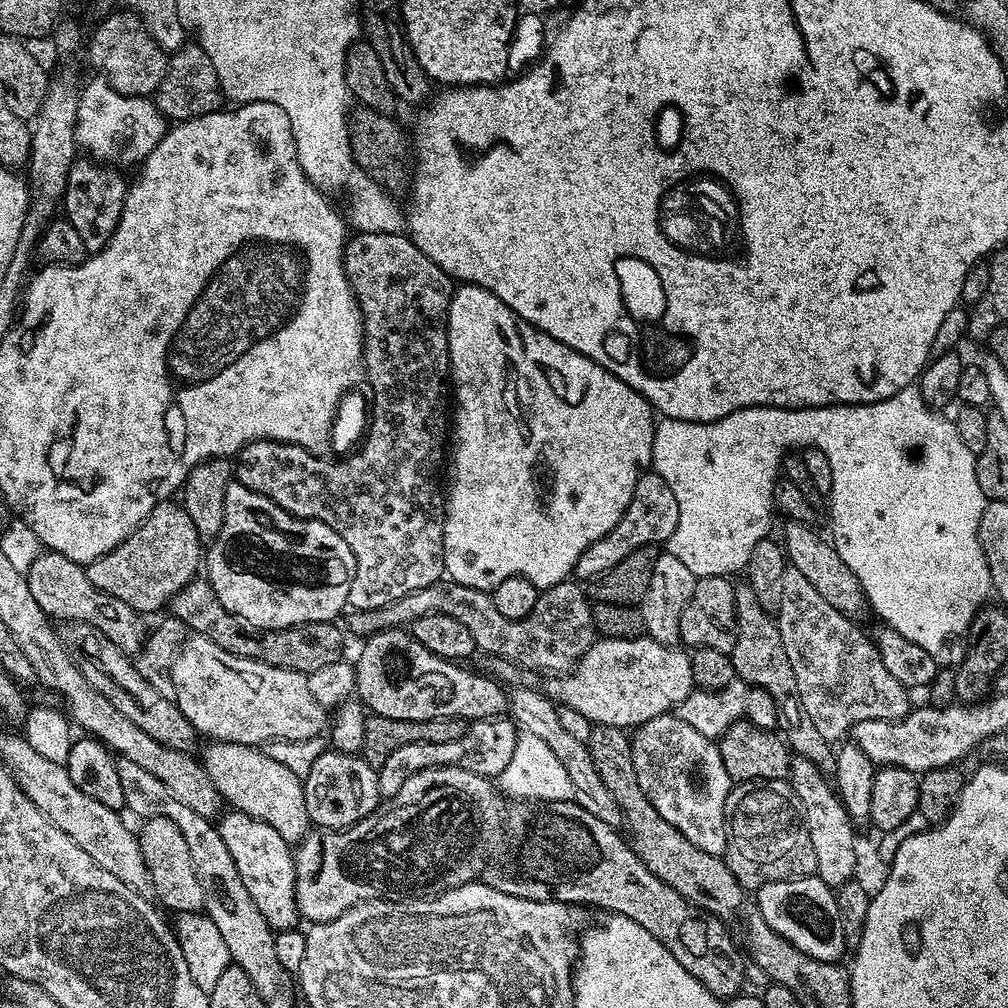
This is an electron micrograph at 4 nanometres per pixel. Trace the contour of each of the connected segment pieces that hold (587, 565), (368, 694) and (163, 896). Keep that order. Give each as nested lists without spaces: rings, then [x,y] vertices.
[[[654,470],[645,471],[644,475],[638,478],[638,486],[634,486],[630,506],[622,514],[618,526],[614,526],[608,536],[598,538],[598,542],[591,544],[582,554],[582,558],[578,558],[574,569],[575,579],[587,582],[598,574],[606,574],[606,570],[610,570],[610,566],[618,566],[618,562],[622,562],[626,554],[634,554],[634,550],[647,544],[667,545],[674,530],[678,530],[678,501],[670,491],[666,478],[662,478]]]
[[[385,628],[363,641],[364,649],[354,660],[355,695],[373,716],[399,720],[429,720],[457,716],[459,720],[491,720],[505,715],[508,692],[491,675],[479,676],[468,666],[443,660],[404,628]]]
[[[161,816],[147,817],[141,824],[144,825],[138,828],[138,839],[142,862],[146,862],[151,891],[156,891],[155,899],[160,899],[172,914],[201,911],[204,907],[202,882],[198,882],[198,874],[194,874],[194,862],[190,862],[190,846],[186,846],[182,830],[178,830],[170,818]]]

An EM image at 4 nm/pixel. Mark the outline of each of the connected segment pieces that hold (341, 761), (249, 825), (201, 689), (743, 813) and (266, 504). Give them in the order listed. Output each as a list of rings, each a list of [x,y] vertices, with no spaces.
[[[324,752],[322,758],[310,766],[310,774],[302,777],[309,825],[320,830],[343,830],[372,815],[382,800],[376,773],[377,769],[371,768],[359,754]]]
[[[235,810],[225,811],[219,817],[218,827],[230,858],[234,858],[234,866],[238,866],[242,886],[254,898],[254,906],[258,906],[262,918],[266,918],[273,930],[297,927],[302,917],[296,908],[296,861],[282,834],[274,826],[266,826],[266,822]]]
[[[189,635],[174,658],[170,675],[174,682],[174,699],[178,710],[182,710],[201,737],[208,736],[204,738],[212,742],[221,740],[260,746],[274,740],[309,740],[321,735],[330,720],[329,713],[310,692],[305,673],[282,670],[257,660],[242,658],[238,654],[230,654],[222,650],[222,646],[214,646],[210,638]]]
[[[745,780],[737,783],[729,792],[724,807],[728,841],[722,859],[746,890],[759,890],[762,885],[770,882],[797,880],[815,873],[814,846],[810,846],[810,834],[808,827],[804,825],[799,806],[800,799],[791,783],[783,780]]]
[[[239,482],[226,486],[226,518],[222,530],[206,548],[206,578],[218,594],[218,602],[263,628],[293,628],[296,624],[313,624],[337,619],[336,615],[347,609],[353,573],[356,571],[356,553],[353,545],[339,536],[330,526],[317,520],[303,520],[291,516],[268,496],[258,494]]]

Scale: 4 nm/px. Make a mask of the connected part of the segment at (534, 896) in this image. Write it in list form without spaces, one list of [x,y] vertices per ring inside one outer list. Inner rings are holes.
[[[553,800],[551,802],[545,803],[543,806],[540,806],[537,808],[540,808],[540,809],[538,809],[536,813],[534,813],[534,814],[531,813],[531,816],[530,816],[531,833],[527,837],[526,843],[524,844],[524,846],[527,849],[527,855],[528,855],[527,860],[524,860],[524,872],[528,872],[528,884],[524,884],[524,888],[520,888],[517,884],[515,884],[515,882],[508,882],[508,884],[503,885],[503,888],[502,888],[503,892],[505,892],[506,894],[510,894],[511,896],[520,896],[524,900],[547,900],[549,902],[555,902],[558,904],[566,904],[569,906],[577,906],[576,904],[593,904],[593,906],[596,908],[605,908],[603,910],[605,913],[619,914],[621,916],[625,916],[626,918],[630,918],[634,922],[638,922],[638,926],[642,926],[642,930],[650,930],[650,934],[654,934],[654,938],[658,938],[658,942],[662,942],[662,946],[666,946],[666,950],[670,950],[670,954],[674,954],[674,958],[678,958],[678,962],[682,962],[682,966],[686,966],[686,970],[690,970],[690,974],[694,974],[694,978],[698,978],[698,982],[702,982],[702,986],[706,986],[706,990],[710,990],[710,994],[714,994],[715,996],[719,996],[721,998],[731,998],[731,997],[737,995],[737,993],[739,993],[741,991],[741,989],[743,989],[740,987],[742,987],[744,984],[744,960],[745,960],[745,957],[742,955],[742,952],[741,952],[742,957],[740,957],[740,952],[738,949],[736,949],[736,944],[734,941],[732,941],[731,934],[728,933],[726,929],[724,929],[724,928],[727,928],[725,921],[721,920],[719,916],[715,916],[714,914],[710,914],[709,912],[703,912],[702,909],[699,908],[698,906],[694,906],[693,904],[689,904],[689,902],[686,898],[682,898],[682,894],[678,894],[678,892],[676,890],[674,890],[670,886],[666,886],[666,882],[662,882],[659,878],[657,878],[657,876],[654,873],[652,873],[652,871],[650,871],[650,869],[647,868],[644,865],[644,863],[641,862],[641,860],[639,860],[636,857],[636,852],[633,851],[631,843],[629,843],[629,841],[627,839],[625,839],[625,837],[623,835],[621,835],[621,833],[620,833],[620,836],[621,836],[620,837],[619,834],[615,832],[617,829],[615,827],[613,827],[613,825],[607,824],[606,822],[604,822],[600,818],[594,817],[593,814],[588,813],[586,810],[583,809],[583,806],[581,806],[577,802],[573,802],[572,800]]]

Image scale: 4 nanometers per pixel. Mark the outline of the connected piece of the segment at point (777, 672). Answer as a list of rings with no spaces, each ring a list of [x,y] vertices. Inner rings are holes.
[[[746,582],[737,585],[735,589],[736,638],[730,655],[737,677],[751,687],[764,689],[770,694],[779,712],[779,731],[789,749],[796,756],[817,764],[821,772],[831,773],[836,766],[836,753],[829,740],[818,734],[814,722],[810,722],[810,714],[806,714],[802,706],[798,694],[798,680],[782,645],[777,621],[771,613],[762,609],[762,604],[755,597],[753,588]]]

